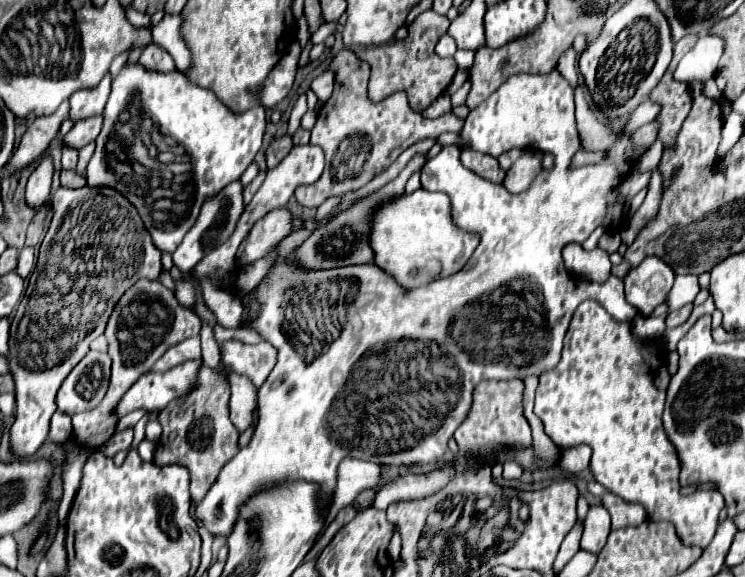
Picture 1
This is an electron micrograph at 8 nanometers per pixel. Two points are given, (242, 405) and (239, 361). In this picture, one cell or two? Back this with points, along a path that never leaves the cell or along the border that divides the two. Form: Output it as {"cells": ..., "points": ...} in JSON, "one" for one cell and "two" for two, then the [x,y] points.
{"cells":"two","points":[[222,365],[228,366],[232,371],[235,371],[237,374],[240,374],[241,376],[246,376],[255,385],[255,388],[258,389]]}

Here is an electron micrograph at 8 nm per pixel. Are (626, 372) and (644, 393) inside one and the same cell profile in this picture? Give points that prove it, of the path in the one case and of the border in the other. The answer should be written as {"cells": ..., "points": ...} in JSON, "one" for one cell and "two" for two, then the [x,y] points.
{"cells":"one","points":[[636,382]]}

